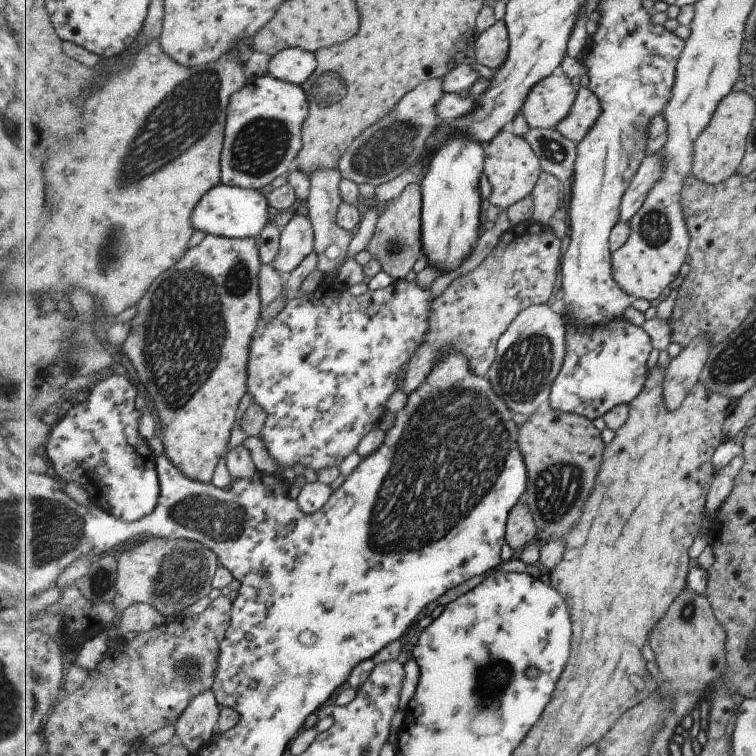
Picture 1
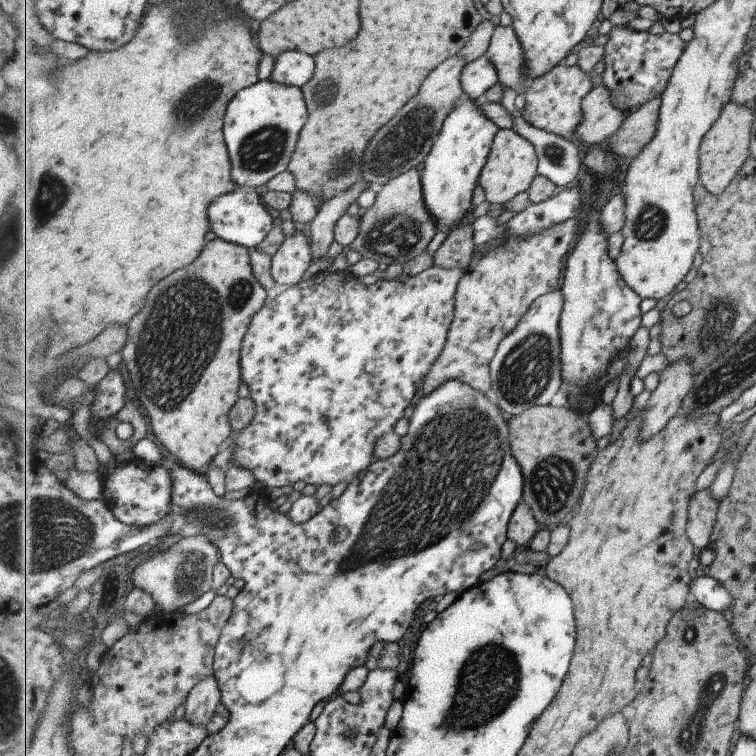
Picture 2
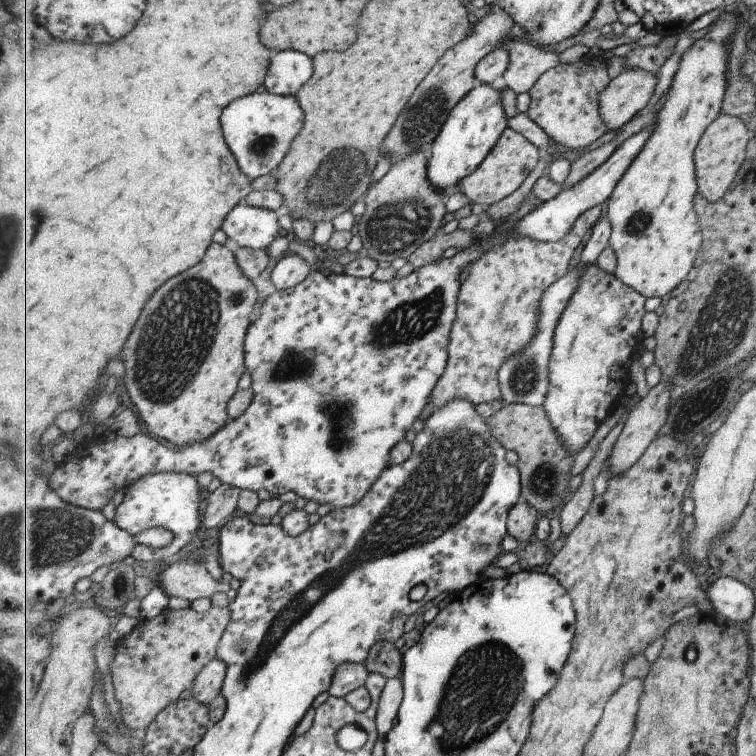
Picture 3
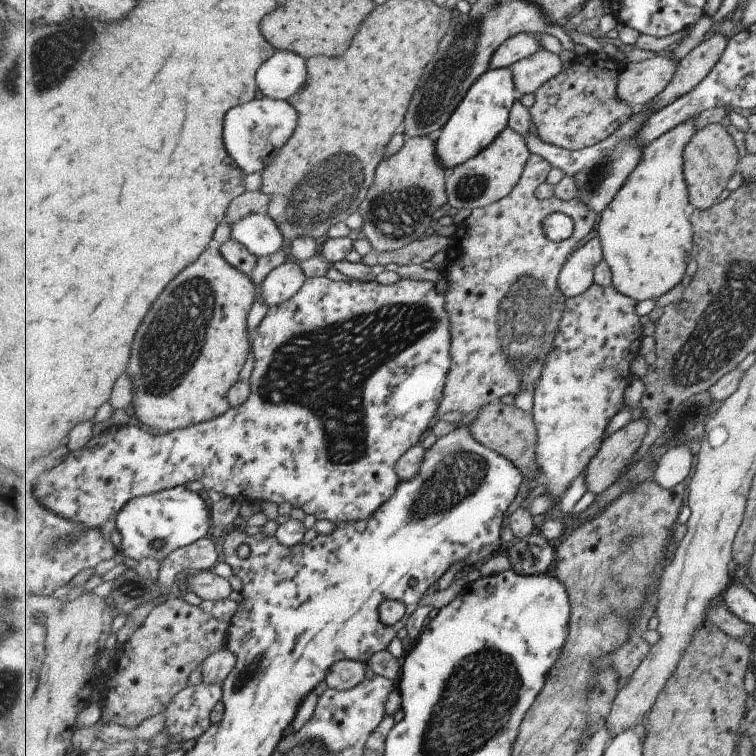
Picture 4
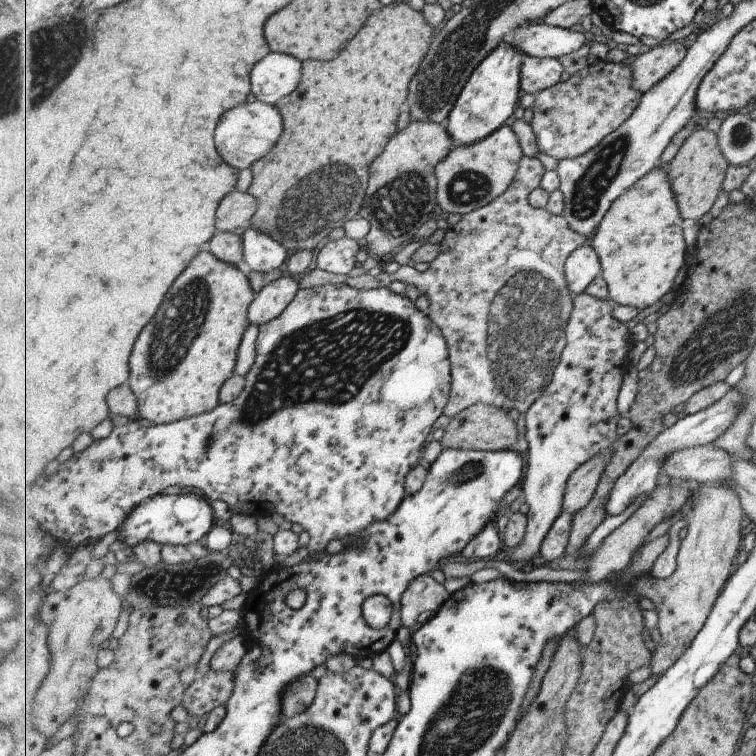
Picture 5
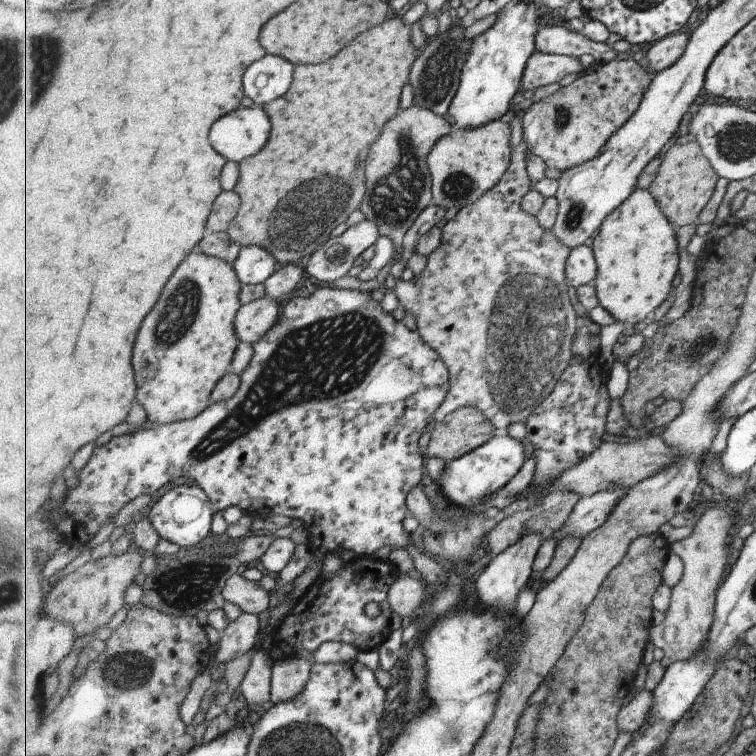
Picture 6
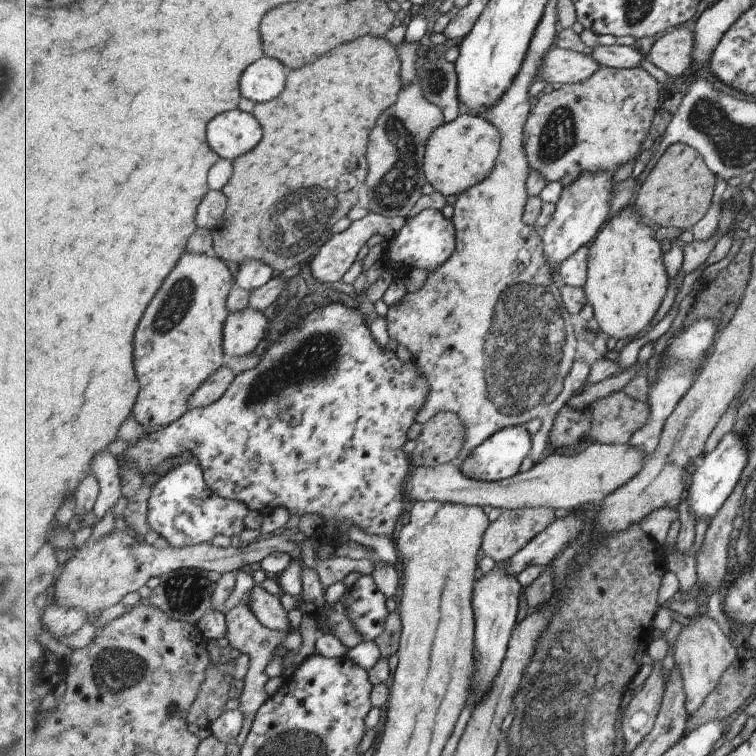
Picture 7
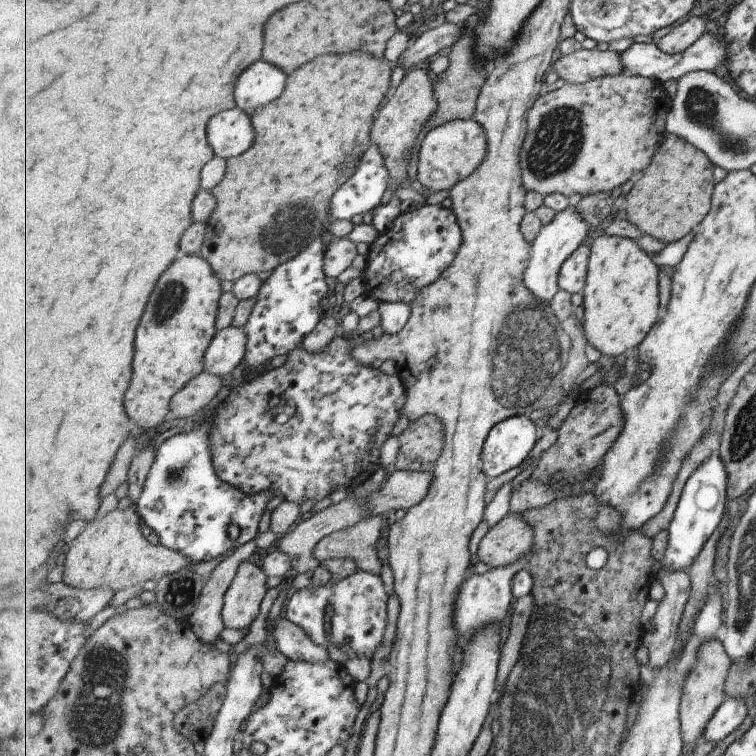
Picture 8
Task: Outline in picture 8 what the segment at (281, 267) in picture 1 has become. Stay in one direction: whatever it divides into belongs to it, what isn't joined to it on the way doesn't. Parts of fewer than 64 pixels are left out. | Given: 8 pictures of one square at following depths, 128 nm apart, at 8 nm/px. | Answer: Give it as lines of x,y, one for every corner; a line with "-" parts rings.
231,325
218,331
206,352
205,372
228,378
230,372
245,361
248,340
244,327

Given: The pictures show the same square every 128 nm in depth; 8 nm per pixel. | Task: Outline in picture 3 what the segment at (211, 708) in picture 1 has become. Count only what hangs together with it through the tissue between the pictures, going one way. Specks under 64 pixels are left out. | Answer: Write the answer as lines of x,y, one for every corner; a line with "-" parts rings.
216,657
207,664
206,668
199,674
198,679
192,686
192,696
201,704
213,703
222,695
222,689
227,676
227,662

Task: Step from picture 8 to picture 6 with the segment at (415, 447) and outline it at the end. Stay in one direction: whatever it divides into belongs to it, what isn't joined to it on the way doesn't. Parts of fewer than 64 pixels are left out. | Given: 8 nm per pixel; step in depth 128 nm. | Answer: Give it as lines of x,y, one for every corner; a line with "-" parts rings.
461,407
437,422
424,449
426,458
458,459
483,446
499,432
488,416
477,407

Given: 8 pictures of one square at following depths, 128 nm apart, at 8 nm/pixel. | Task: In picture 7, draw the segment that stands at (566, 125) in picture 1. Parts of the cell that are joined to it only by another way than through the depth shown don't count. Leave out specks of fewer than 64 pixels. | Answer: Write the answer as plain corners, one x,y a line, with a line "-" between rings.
685,26
677,27
654,42
649,52
649,60
673,81
690,67
693,47
693,30

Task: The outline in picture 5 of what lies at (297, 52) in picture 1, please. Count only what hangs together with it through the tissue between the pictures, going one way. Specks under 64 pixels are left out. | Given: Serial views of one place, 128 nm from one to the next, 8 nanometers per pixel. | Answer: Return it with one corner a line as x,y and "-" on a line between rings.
269,54
265,60
259,62
259,68
251,72
251,86
255,88
255,98
267,104
277,104
277,100
289,96
301,84
301,60
287,56
287,54

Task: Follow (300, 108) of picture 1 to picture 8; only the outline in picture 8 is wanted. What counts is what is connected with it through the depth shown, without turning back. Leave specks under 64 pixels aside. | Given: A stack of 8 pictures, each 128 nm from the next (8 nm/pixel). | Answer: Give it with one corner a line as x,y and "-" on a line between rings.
227,110
215,116
215,120
211,120
209,144
217,156
241,156
253,146
253,142
255,128
251,124
251,118
243,110

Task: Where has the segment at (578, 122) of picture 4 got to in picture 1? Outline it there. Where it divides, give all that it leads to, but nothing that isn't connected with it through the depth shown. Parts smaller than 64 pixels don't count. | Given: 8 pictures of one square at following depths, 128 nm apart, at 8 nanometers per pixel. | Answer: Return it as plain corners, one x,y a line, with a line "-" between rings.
559,67
530,92
522,115
531,128
554,129
570,113
578,92

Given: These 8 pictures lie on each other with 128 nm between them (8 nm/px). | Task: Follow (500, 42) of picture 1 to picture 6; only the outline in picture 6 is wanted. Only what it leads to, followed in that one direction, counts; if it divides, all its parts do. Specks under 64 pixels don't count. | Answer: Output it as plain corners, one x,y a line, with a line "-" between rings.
535,51
528,60
522,78
523,90
537,90
547,84
561,82
569,74
583,74
583,66
577,58
567,55
552,55

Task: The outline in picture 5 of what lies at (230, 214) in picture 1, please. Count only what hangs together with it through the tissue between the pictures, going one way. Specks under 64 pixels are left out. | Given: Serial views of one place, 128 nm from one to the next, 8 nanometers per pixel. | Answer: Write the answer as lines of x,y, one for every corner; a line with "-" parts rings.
248,227
244,234
244,255
247,272
269,272
285,267
291,252
283,243
255,227

